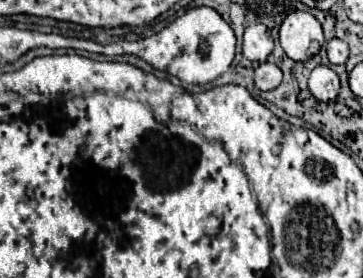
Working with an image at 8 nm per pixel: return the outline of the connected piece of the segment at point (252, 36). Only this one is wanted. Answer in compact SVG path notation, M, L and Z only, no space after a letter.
M252 24L246 28L242 52L248 60L266 62L266 58L270 56L272 50L274 50L274 38L264 24Z

